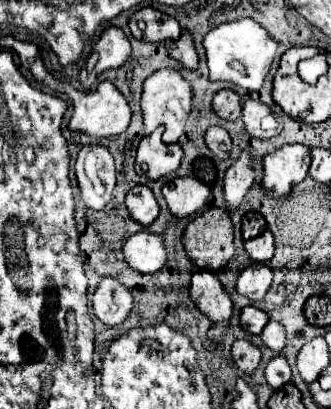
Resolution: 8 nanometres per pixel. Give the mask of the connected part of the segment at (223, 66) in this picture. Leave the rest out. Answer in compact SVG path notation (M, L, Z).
M239 19L223 23L205 35L205 51L211 81L229 81L233 85L245 87L249 91L259 91L265 75L271 69L279 43L269 35L269 31L253 19Z

